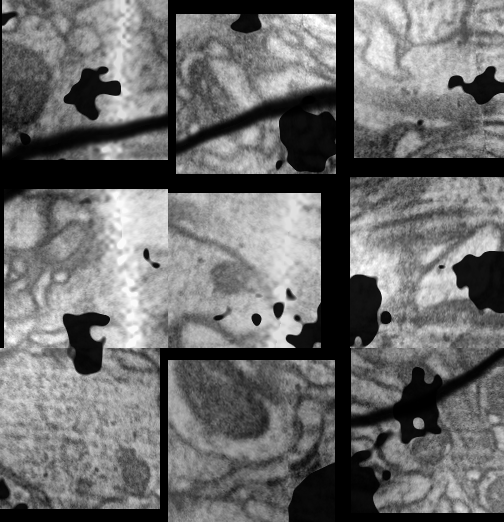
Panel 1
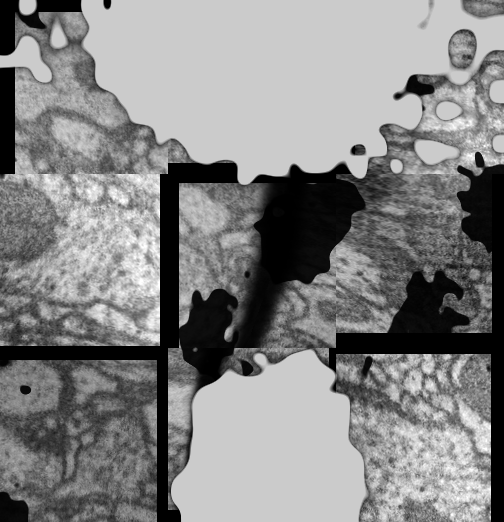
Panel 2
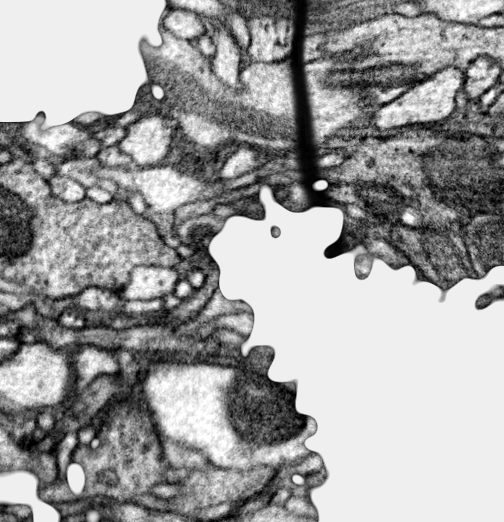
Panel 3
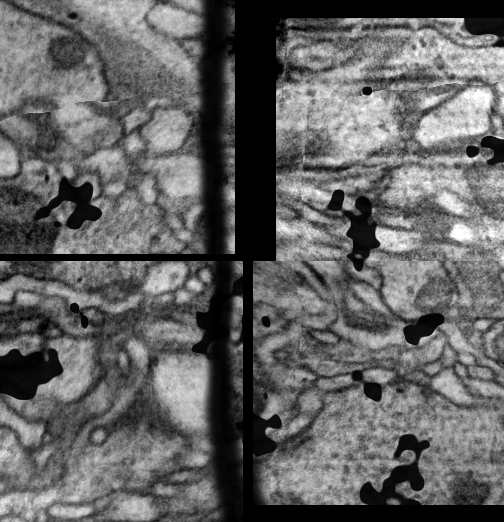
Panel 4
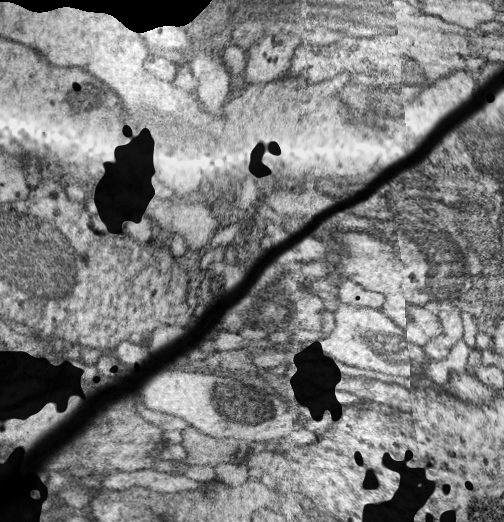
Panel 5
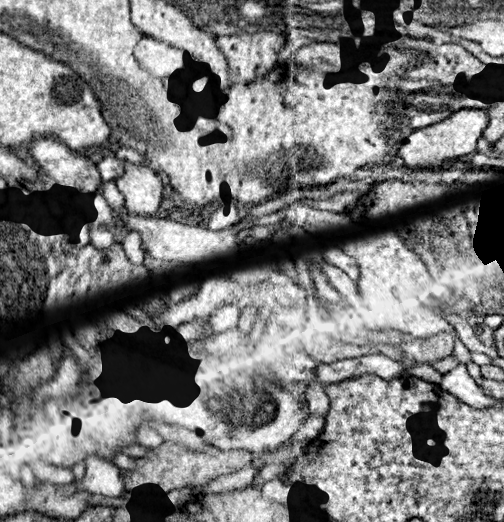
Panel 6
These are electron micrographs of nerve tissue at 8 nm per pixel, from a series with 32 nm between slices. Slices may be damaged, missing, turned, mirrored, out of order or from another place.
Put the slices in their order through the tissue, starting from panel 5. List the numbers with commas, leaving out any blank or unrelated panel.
5, 2, 3, 1, 4, 6

